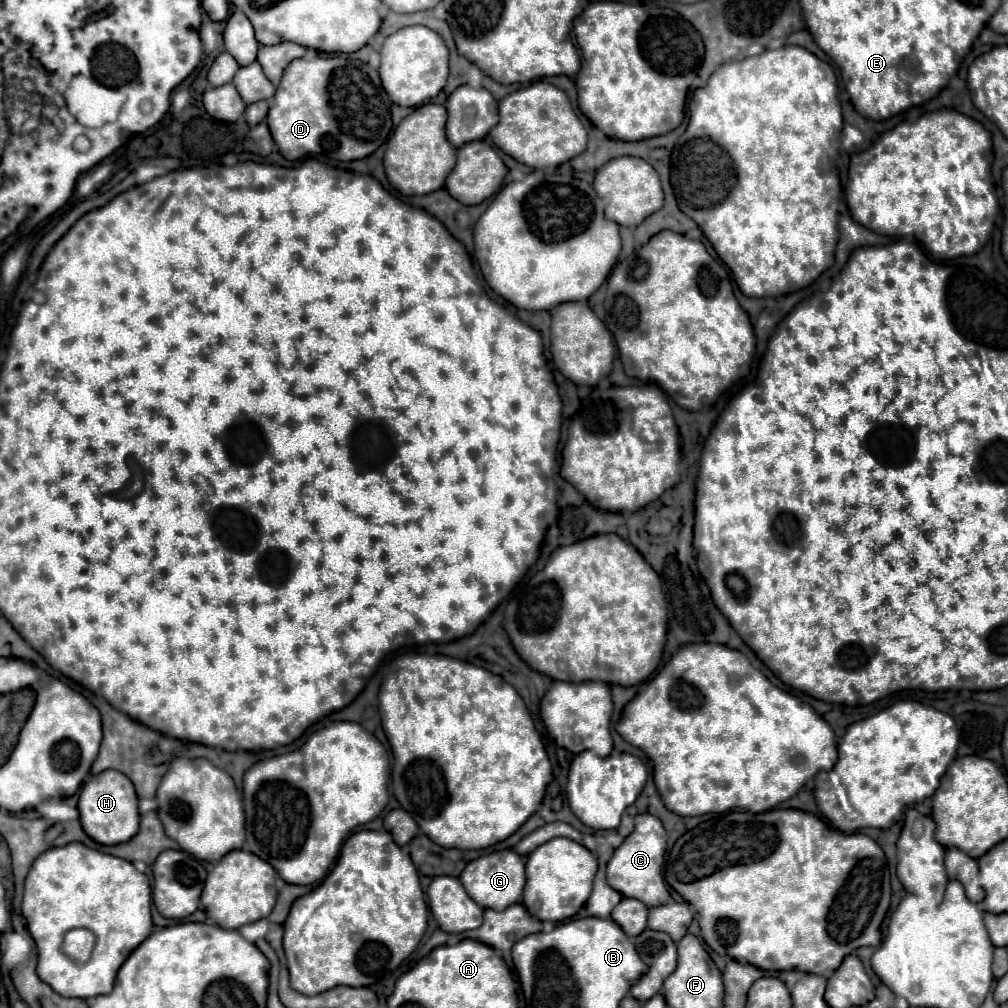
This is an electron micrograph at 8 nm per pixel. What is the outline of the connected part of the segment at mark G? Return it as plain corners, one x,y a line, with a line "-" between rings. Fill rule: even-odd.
502,849
502,851
492,851
488,855
482,855
466,865
466,869
460,875
460,881
464,883
464,889
480,907
484,909
496,909
502,911
510,907
512,903
518,903
522,899
522,891
526,885
526,875
524,875
524,859
516,855
512,849

